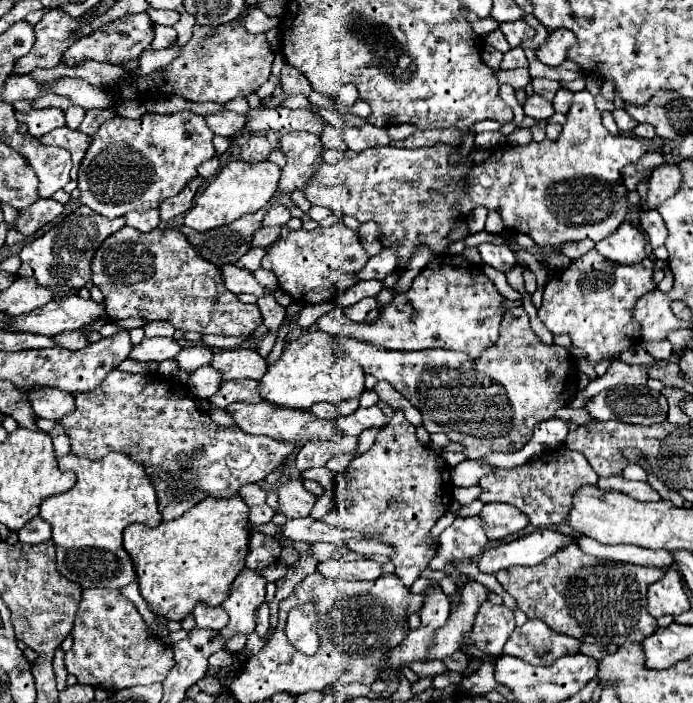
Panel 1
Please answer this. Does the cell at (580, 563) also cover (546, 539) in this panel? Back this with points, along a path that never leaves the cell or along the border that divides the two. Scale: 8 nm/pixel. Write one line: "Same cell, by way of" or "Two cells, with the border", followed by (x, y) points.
Two cells, with the border (496, 575), (499, 571), (514, 566), (536, 566), (536, 564), (541, 564), (550, 556), (554, 556), (560, 550), (566, 549), (572, 544), (577, 545)

